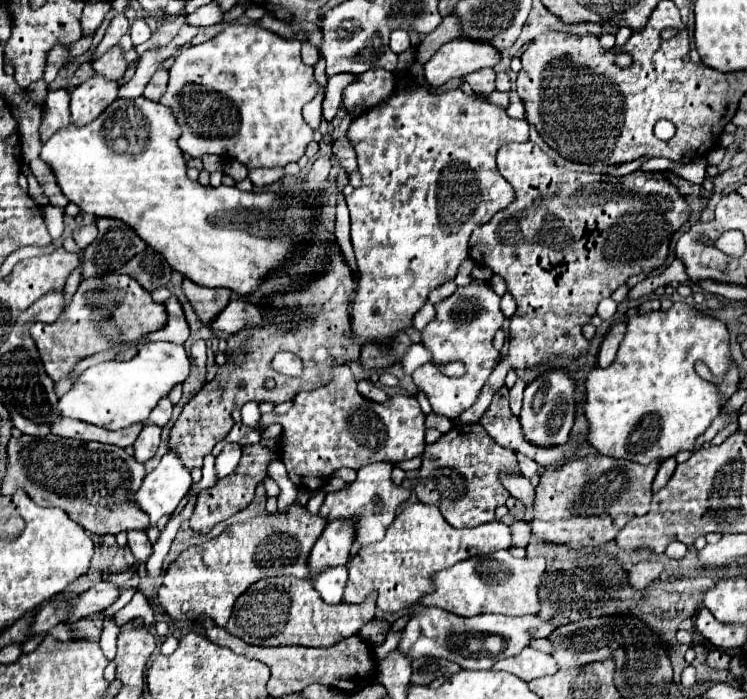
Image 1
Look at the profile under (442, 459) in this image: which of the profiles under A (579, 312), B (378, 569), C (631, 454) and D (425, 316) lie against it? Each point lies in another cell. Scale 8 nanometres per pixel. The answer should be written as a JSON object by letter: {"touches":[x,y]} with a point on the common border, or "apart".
{"A":{"touches":[467,424]},"B":{"touches":[447,520]},"C":"apart","D":"apart"}

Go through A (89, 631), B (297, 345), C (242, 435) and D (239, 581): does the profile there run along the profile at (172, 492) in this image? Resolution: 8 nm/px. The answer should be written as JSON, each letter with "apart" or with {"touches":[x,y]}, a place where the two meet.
{"A":"apart","B":{"touches":[179,459]},"C":"apart","D":"apart"}

